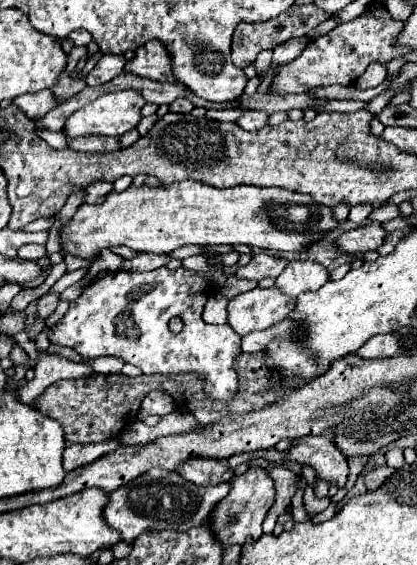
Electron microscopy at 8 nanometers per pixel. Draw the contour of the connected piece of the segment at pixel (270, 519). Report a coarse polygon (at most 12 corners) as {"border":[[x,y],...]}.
{"border":[[280,465],[264,469],[274,479],[276,501],[262,524],[272,534],[278,517],[290,505],[298,477]]}

